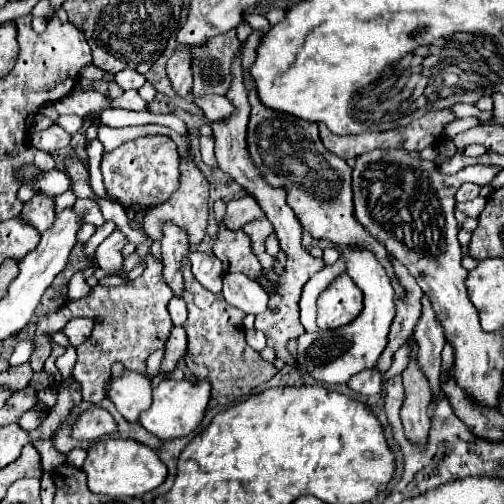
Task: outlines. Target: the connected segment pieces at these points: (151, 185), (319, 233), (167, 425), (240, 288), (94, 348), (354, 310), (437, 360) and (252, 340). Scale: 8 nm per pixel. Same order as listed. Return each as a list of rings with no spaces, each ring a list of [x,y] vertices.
[[[141,136],[137,140],[121,144],[113,152],[105,152],[101,160],[101,172],[107,194],[119,198],[125,208],[135,202],[139,202],[141,206],[161,204],[179,188],[177,146],[169,136]]]
[[[257,88],[249,92],[249,104],[251,104],[251,118],[249,118],[247,142],[251,158],[265,172],[265,178],[271,186],[287,190],[287,204],[293,208],[301,226],[313,238],[331,240],[339,246],[353,244],[353,246],[371,248],[379,256],[379,262],[385,264],[395,294],[399,296],[399,284],[391,272],[387,250],[353,216],[351,168],[345,164],[345,160],[325,150],[317,134],[317,124],[301,120],[297,116],[289,116],[285,112],[277,112],[273,108],[265,108],[257,98]]]
[[[167,380],[153,388],[153,404],[139,422],[145,430],[149,430],[159,440],[173,440],[191,434],[203,420],[207,404],[211,400],[211,382],[205,380]]]
[[[225,274],[223,278],[223,298],[227,304],[243,310],[245,314],[261,314],[267,310],[269,296],[267,292],[253,280],[243,274]]]
[[[153,254],[145,256],[145,272],[133,280],[127,288],[111,288],[111,286],[95,286],[85,298],[69,300],[63,308],[49,312],[45,318],[37,322],[37,332],[33,336],[36,347],[31,356],[31,367],[34,372],[43,370],[46,359],[51,354],[49,334],[63,328],[71,318],[101,318],[101,324],[93,328],[93,338],[85,340],[77,346],[77,362],[73,366],[73,378],[83,388],[83,398],[87,402],[101,402],[105,398],[105,386],[111,378],[111,366],[115,362],[123,362],[129,370],[147,374],[147,358],[155,350],[163,348],[169,330],[173,326],[171,316],[167,312],[167,304],[173,298],[173,290],[163,278],[163,262]]]
[[[341,274],[317,300],[317,328],[335,330],[353,322],[361,314],[363,294],[355,282]]]
[[[427,294],[421,298],[421,316],[415,326],[415,340],[419,344],[419,364],[429,378],[429,384],[433,388],[433,396],[437,400],[439,394],[439,374],[441,374],[441,350],[445,344],[445,332],[443,326],[437,320],[435,310],[431,308],[431,302]]]
[[[255,328],[247,330],[247,332],[245,332],[245,338],[247,338],[247,344],[249,344],[251,348],[255,348],[255,350],[263,350],[263,348],[267,346],[265,334],[259,332],[259,330],[255,330]]]

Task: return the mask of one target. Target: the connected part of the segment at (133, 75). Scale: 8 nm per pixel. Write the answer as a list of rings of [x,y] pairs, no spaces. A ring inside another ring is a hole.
[[[121,70],[115,76],[115,82],[123,88],[123,90],[139,90],[145,84],[145,76],[135,72],[135,70]]]

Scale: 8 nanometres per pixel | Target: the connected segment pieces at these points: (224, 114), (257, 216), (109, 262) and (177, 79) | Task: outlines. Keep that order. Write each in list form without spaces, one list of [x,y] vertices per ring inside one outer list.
[[[205,96],[205,98],[193,98],[193,102],[203,110],[203,114],[211,122],[225,122],[233,114],[233,104],[225,96]]]
[[[243,196],[239,200],[231,200],[227,204],[227,214],[225,214],[225,226],[229,230],[239,230],[249,222],[255,220],[263,220],[265,212],[261,210],[261,206],[257,204],[257,200],[253,196]]]
[[[115,230],[109,234],[95,250],[95,258],[99,268],[109,274],[109,276],[125,276],[123,274],[123,258],[121,258],[121,248],[127,242],[125,234],[121,230]]]
[[[181,48],[175,50],[171,60],[167,62],[167,74],[173,82],[173,88],[181,94],[187,96],[193,88],[193,70],[191,70],[191,48]]]

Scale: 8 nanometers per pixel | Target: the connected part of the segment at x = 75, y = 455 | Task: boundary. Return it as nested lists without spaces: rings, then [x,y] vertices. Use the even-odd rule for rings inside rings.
[[[75,448],[67,454],[67,463],[71,466],[81,468],[87,456],[87,451]]]

